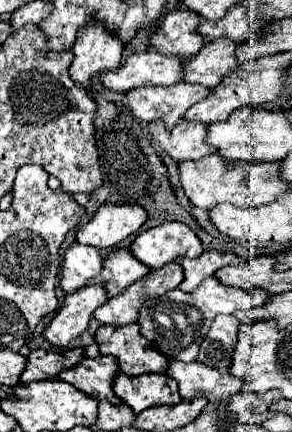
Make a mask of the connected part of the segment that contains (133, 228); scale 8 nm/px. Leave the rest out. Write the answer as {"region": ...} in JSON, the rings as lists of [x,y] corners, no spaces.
{"region":[[[106,203],[76,233],[76,239],[78,239],[78,243],[92,245],[96,249],[112,247],[112,245],[124,241],[128,235],[136,233],[144,225],[146,217],[148,217],[148,213],[142,205]]]}

